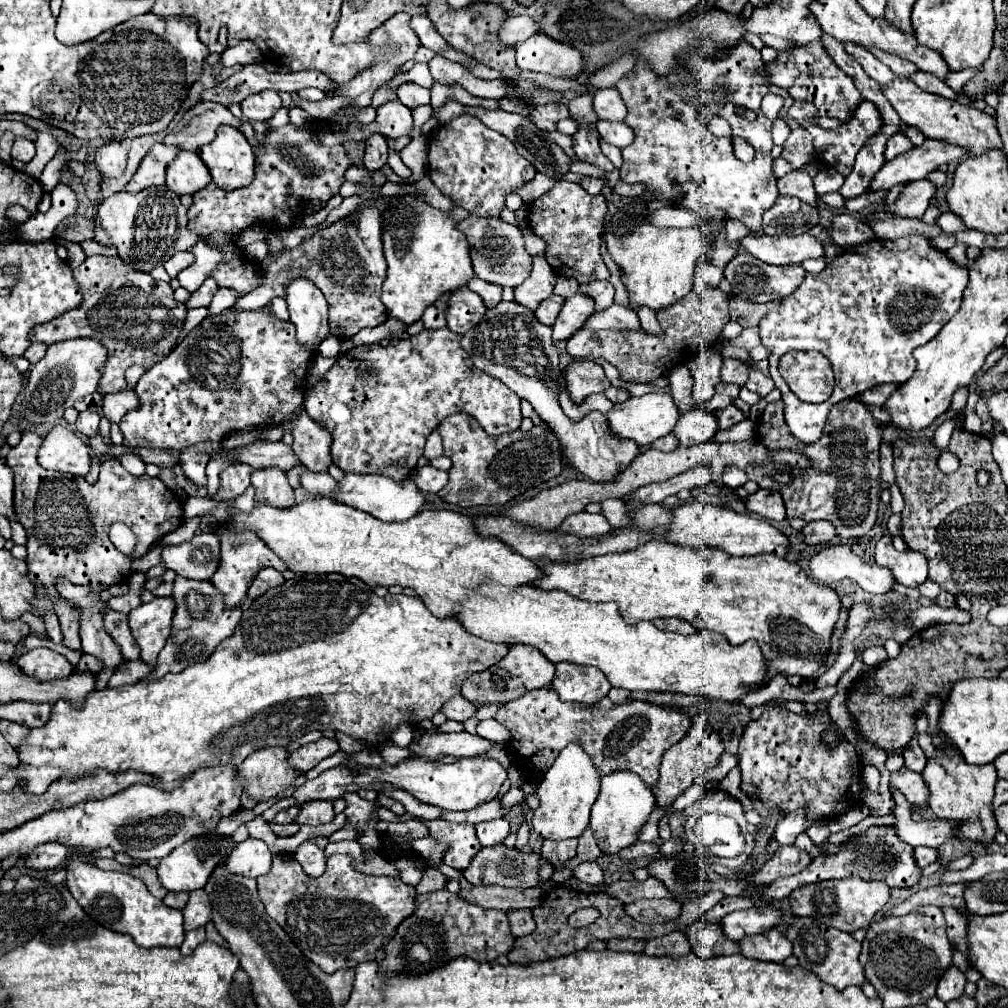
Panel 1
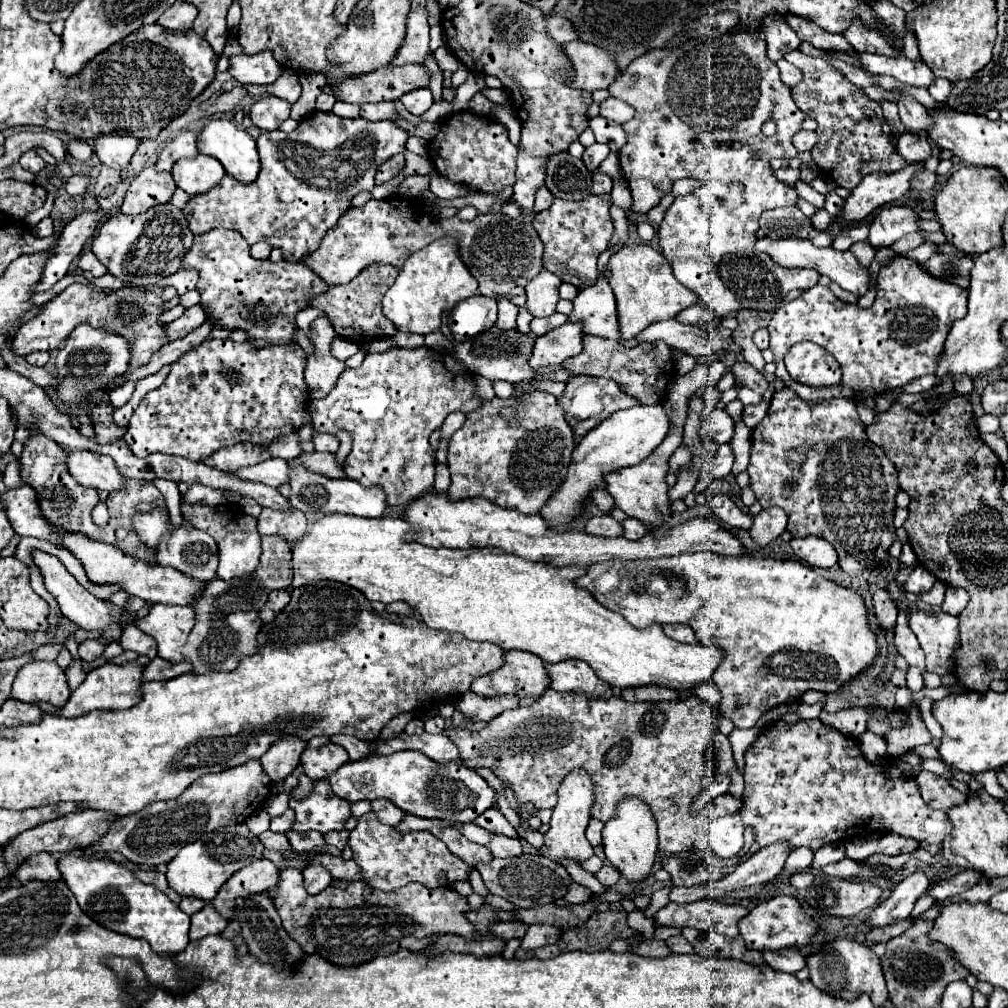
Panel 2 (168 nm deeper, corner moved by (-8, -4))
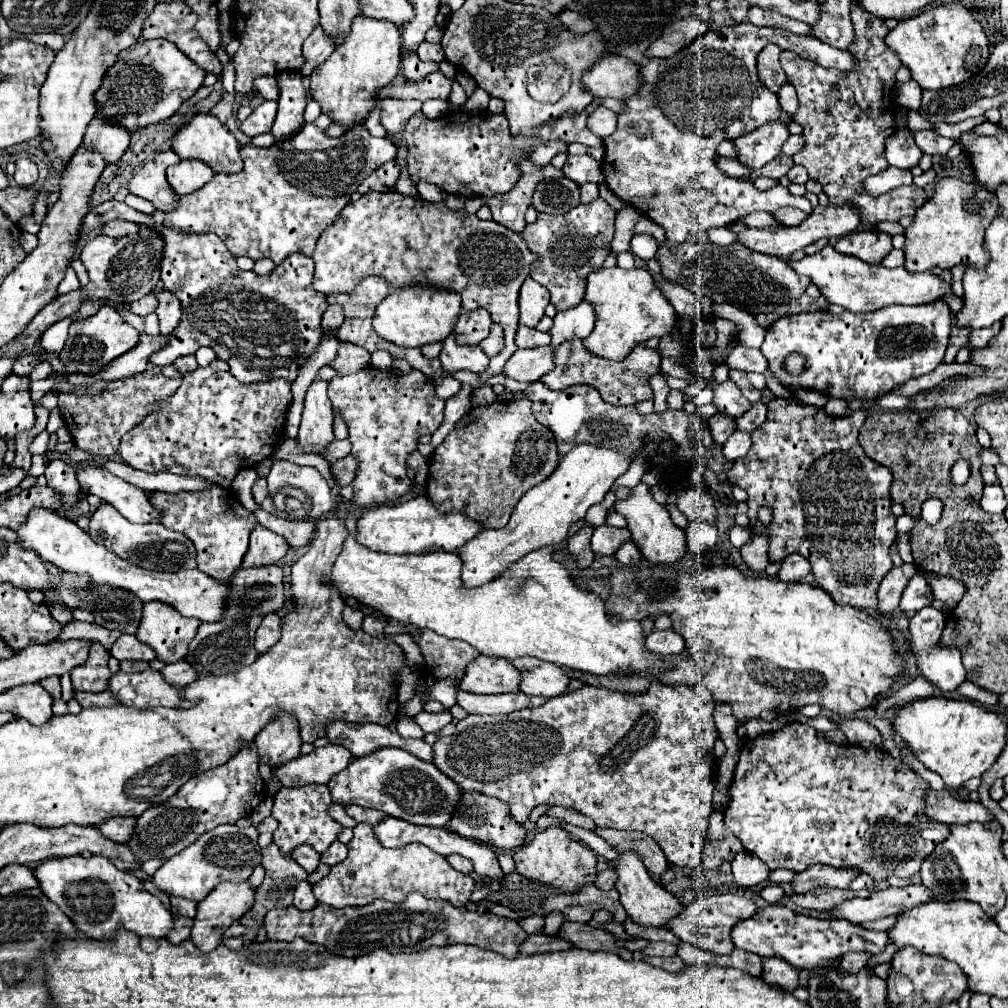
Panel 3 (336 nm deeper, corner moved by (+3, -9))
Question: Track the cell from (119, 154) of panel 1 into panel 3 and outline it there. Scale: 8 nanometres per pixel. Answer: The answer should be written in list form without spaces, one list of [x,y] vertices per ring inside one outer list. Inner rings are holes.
[[[92,120],[86,128],[82,144],[88,150],[96,150],[102,154],[106,164],[114,164],[128,150],[130,132],[124,128],[116,128],[116,124],[104,124],[104,120]]]

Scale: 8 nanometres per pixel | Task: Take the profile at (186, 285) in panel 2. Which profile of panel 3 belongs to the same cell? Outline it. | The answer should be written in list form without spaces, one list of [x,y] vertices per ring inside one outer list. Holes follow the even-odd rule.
[[[166,288],[152,290],[152,296],[158,300],[158,320],[160,320],[160,332],[170,332],[180,322],[180,300],[176,296],[170,296]]]

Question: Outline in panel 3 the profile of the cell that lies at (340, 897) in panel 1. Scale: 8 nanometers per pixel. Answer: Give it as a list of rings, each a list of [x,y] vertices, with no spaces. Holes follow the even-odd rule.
[[[412,892],[404,898],[404,902],[388,902],[388,900],[374,900],[366,906],[348,906],[348,908],[332,908],[328,904],[318,904],[312,910],[298,910],[294,906],[286,906],[286,908],[274,908],[266,914],[264,918],[264,930],[266,930],[266,938],[268,940],[282,940],[282,942],[292,942],[294,938],[304,938],[310,944],[318,944],[322,948],[326,948],[330,954],[336,956],[364,956],[370,954],[378,948],[388,950],[390,954],[396,952],[416,952],[416,950],[426,950],[430,946],[450,946],[450,944],[470,944],[470,946],[478,946],[482,950],[494,950],[498,954],[504,954],[506,958],[516,958],[518,954],[518,946],[520,942],[524,942],[526,932],[520,928],[518,922],[502,918],[502,916],[494,916],[494,914],[478,914],[478,912],[468,912],[466,908],[456,908],[452,904],[448,904],[446,900],[430,900],[424,898],[418,892]]]

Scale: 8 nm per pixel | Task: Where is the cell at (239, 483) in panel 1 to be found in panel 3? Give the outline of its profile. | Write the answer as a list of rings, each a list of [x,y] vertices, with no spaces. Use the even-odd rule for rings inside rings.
[[[258,508],[254,512],[254,516],[268,530],[284,536],[292,548],[300,548],[300,546],[304,546],[304,544],[308,544],[312,540],[312,532],[314,532],[314,524],[312,522],[304,522],[304,520],[302,522],[300,520],[298,522],[290,522],[286,518],[280,518],[280,516],[274,516],[274,514],[266,512],[264,508]]]

